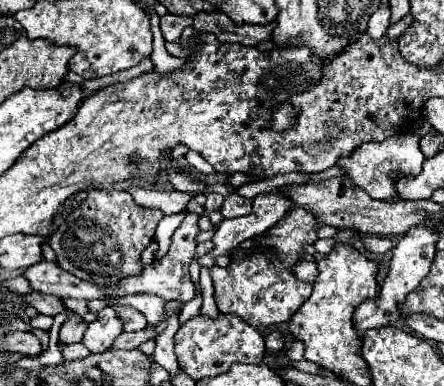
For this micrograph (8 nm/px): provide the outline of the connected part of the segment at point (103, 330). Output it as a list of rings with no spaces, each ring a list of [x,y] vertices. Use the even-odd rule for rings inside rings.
[[[107,306],[97,314],[97,320],[89,324],[83,336],[83,344],[89,348],[89,352],[105,352],[121,332],[121,318],[117,318],[117,312]]]

